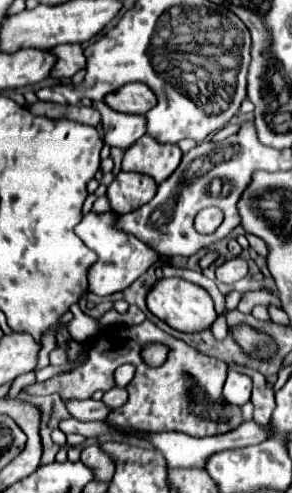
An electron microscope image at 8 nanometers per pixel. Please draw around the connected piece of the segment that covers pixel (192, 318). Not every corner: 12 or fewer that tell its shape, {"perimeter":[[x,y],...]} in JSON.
{"perimeter":[[160,279],[148,309],[172,329],[198,333],[216,321],[206,289]]}

